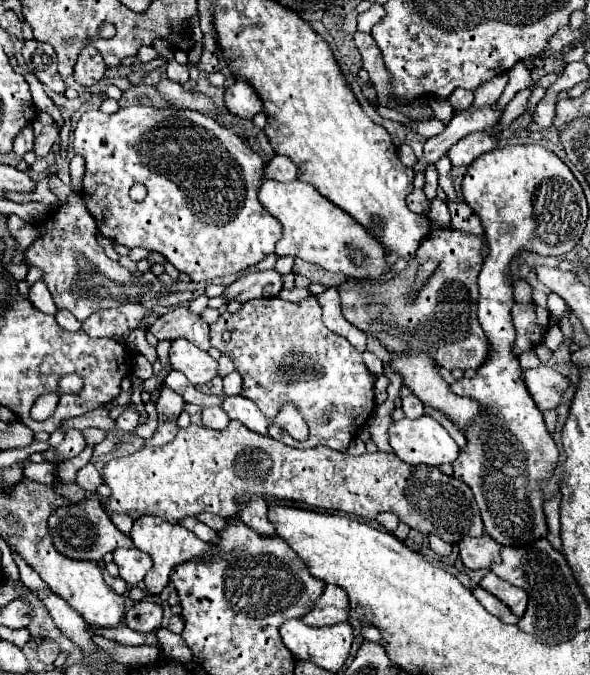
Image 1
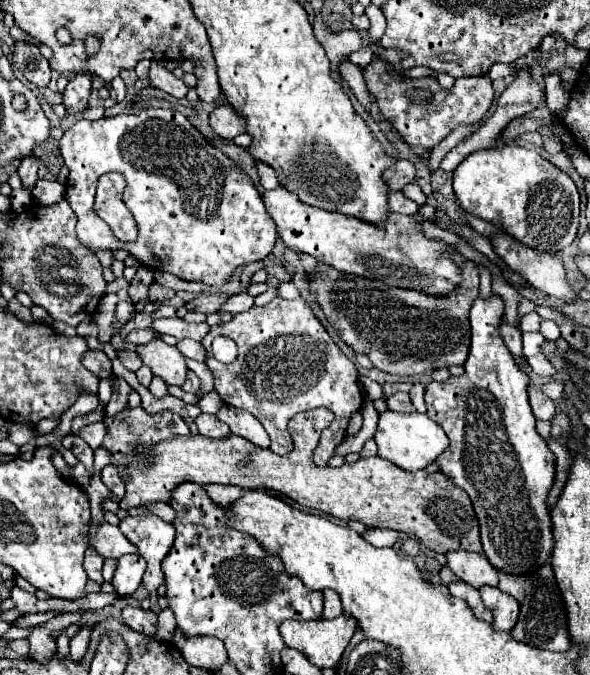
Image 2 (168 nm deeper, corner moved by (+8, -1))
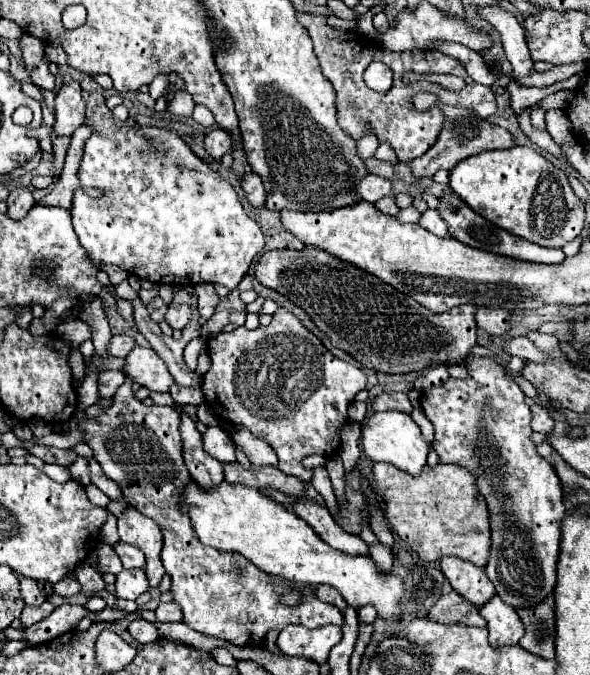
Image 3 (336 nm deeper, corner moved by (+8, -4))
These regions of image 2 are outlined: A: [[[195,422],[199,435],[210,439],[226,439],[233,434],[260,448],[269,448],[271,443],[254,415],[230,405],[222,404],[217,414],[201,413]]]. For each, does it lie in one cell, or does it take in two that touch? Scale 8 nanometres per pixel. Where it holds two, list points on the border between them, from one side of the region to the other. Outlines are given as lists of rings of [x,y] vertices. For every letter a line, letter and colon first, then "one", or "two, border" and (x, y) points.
A: two, border (217, 414), (216, 416), (229, 428), (231, 433)

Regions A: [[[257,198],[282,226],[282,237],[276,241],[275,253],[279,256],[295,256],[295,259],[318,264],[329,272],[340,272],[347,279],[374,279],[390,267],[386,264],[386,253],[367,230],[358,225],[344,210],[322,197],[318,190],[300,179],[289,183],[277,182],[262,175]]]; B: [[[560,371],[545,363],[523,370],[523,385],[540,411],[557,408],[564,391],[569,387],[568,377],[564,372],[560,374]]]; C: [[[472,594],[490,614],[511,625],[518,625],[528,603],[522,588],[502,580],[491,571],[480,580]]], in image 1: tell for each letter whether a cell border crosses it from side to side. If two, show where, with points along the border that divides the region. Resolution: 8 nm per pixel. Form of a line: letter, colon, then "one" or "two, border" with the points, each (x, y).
A: one
B: one
C: two, border (479, 584), (483, 589), (498, 597), (519, 617)

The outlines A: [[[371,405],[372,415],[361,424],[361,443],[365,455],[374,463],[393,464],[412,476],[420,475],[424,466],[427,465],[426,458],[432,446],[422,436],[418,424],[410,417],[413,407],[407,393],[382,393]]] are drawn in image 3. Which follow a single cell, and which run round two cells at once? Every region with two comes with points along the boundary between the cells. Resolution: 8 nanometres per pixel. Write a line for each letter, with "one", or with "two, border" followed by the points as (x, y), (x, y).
A: two, border (373, 411), (397, 409), (410, 414)

